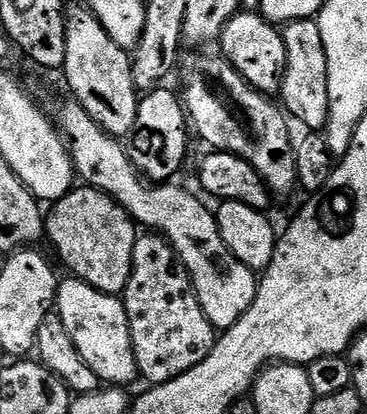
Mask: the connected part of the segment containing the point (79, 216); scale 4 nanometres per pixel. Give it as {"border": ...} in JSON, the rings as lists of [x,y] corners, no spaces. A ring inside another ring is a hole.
{"border":[[[73,188],[68,195],[54,203],[46,214],[46,238],[56,245],[56,254],[69,266],[71,273],[104,294],[123,295],[132,275],[134,244],[138,237],[137,223],[109,194],[91,188]]]}

